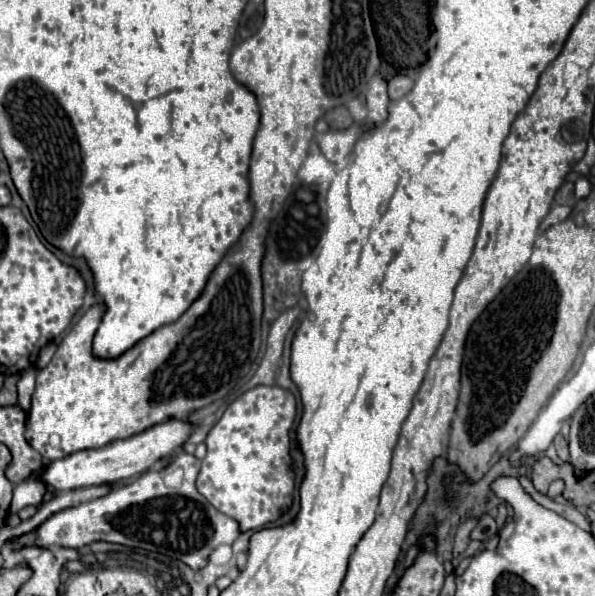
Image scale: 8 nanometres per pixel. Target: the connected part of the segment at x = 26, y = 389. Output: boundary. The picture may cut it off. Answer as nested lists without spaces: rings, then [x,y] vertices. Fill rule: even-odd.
[[[31,367],[27,371],[21,373],[21,379],[17,383],[17,391],[19,391],[19,407],[27,413],[29,411],[29,403],[31,403],[31,395],[33,395],[33,389],[35,389],[35,375],[37,375],[37,369]]]

